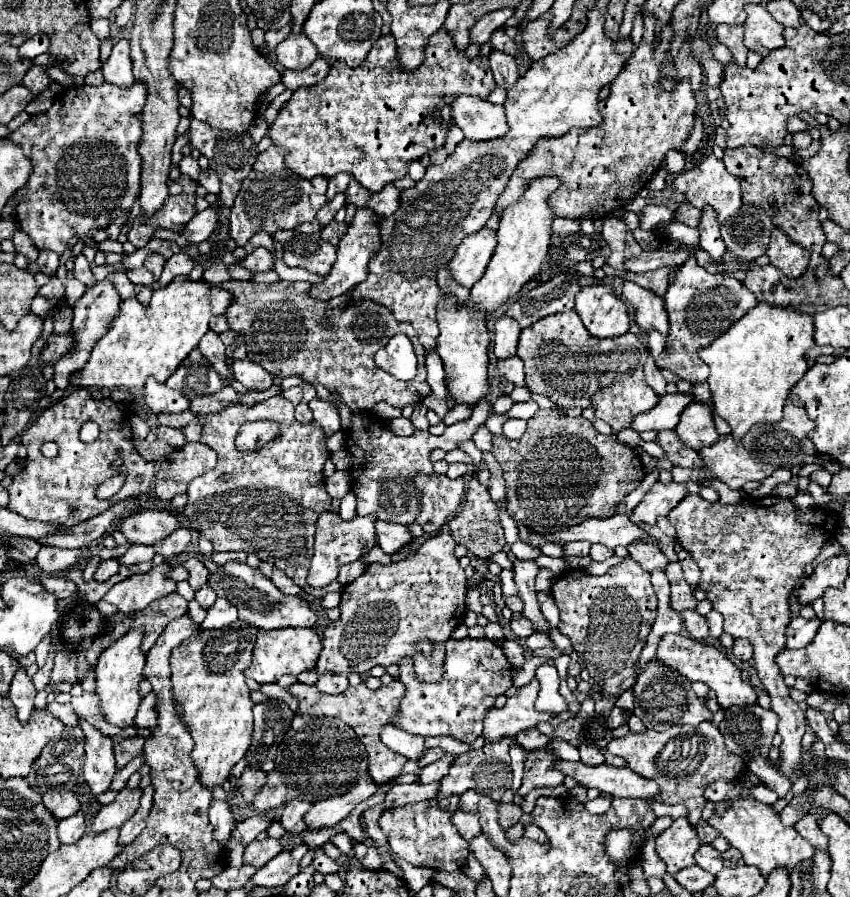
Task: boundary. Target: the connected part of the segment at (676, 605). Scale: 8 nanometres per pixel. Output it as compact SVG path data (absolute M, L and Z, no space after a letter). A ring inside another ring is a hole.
M684 578L672 582L672 608L676 612L684 612L684 610L694 610L696 608L696 600L692 596L692 588L690 588L690 584L686 584Z

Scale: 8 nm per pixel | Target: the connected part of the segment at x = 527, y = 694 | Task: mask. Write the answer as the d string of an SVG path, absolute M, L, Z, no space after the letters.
M534 678L528 686L520 688L512 698L508 698L504 708L492 708L484 720L484 736L488 742L498 742L506 736L516 736L518 732L536 726L538 722L550 722L558 714L536 710L534 702L538 696L538 680Z

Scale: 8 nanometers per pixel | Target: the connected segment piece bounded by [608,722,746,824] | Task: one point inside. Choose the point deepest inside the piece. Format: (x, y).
(683, 761)

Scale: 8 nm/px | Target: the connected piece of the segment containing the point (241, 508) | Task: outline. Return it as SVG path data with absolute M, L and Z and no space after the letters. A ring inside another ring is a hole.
M274 396L252 408L232 404L206 416L200 442L216 450L218 464L190 482L188 504L184 508L184 516L190 520L190 526L212 540L216 552L254 552L260 560L286 572L294 584L314 598L338 592L342 588L338 582L332 582L332 588L322 590L314 590L306 584L314 544L314 524L318 514L326 512L332 502L322 476L322 468L330 456L322 426L316 422L300 424L294 418L292 402L282 396ZM256 418L278 418L282 436L258 452L242 454L234 446L234 436L242 422Z

